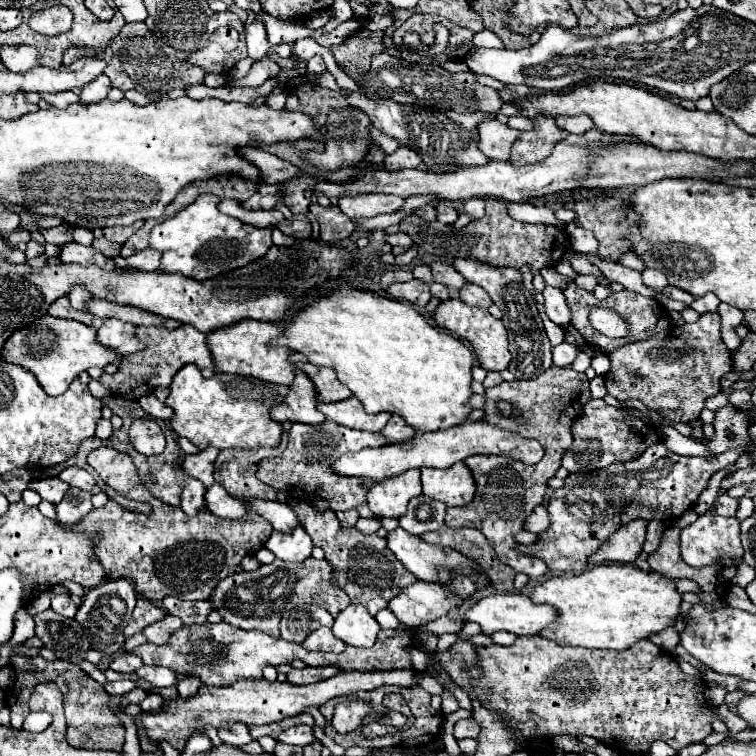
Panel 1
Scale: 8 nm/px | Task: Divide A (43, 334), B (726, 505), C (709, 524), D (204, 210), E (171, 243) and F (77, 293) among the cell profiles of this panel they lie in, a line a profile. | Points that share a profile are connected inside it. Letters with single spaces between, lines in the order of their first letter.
A
B
C
D E
F

